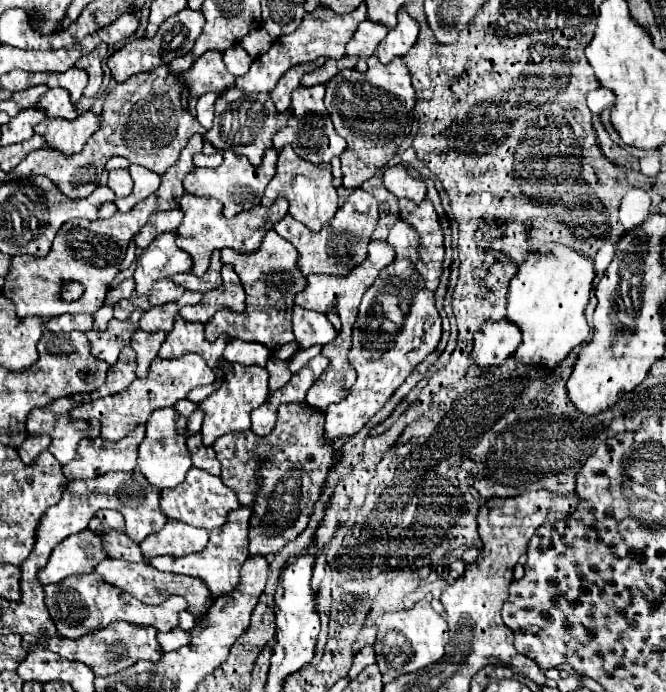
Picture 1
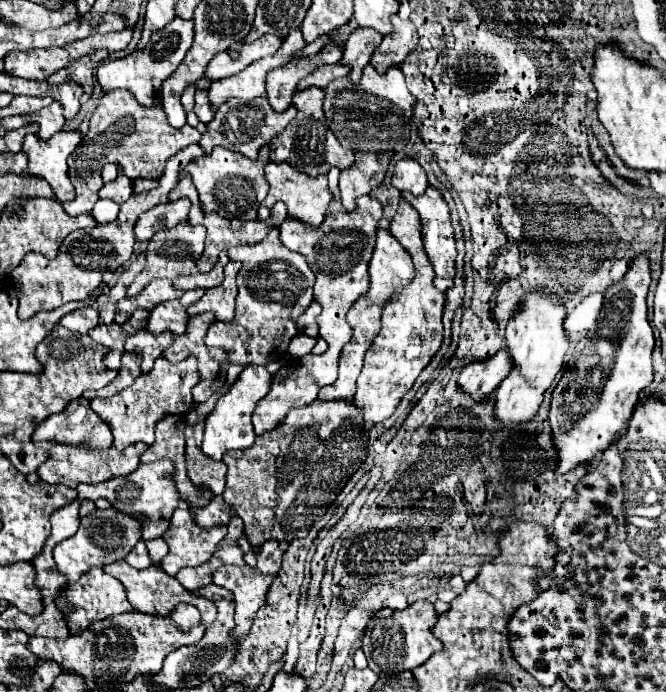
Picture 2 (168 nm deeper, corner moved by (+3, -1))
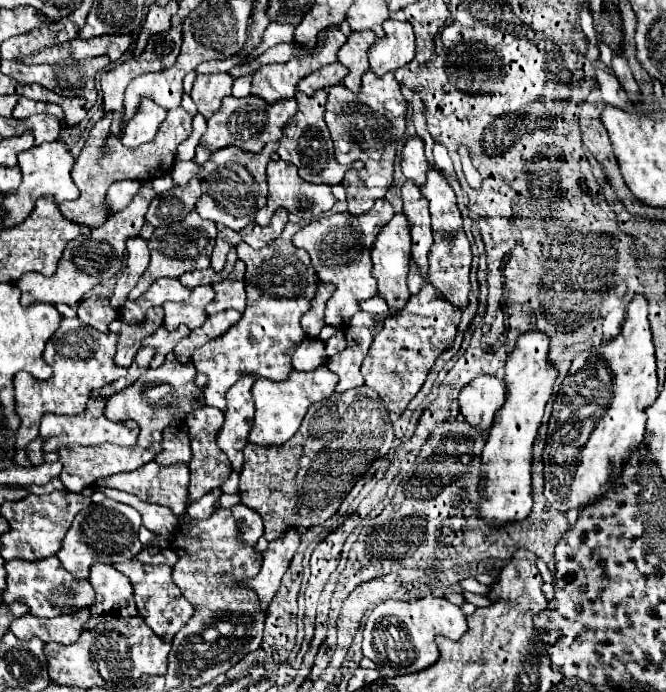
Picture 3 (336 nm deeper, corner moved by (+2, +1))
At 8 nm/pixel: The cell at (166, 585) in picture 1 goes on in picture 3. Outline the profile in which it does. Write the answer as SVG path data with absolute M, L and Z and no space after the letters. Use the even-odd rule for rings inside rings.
M130 559L130 561L118 563L114 567L130 579L130 583L134 587L134 599L136 599L138 613L154 629L154 633L162 633L162 637L172 639L194 615L194 607L190 605L190 601L186 601L186 597L182 597L180 589L174 585L168 565L158 565L158 567L156 565L142 565L140 561Z

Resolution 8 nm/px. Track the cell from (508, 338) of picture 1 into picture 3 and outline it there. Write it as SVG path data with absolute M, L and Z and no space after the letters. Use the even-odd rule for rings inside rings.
M478 375L460 389L460 413L472 425L490 429L494 413L504 405L506 381L498 375Z

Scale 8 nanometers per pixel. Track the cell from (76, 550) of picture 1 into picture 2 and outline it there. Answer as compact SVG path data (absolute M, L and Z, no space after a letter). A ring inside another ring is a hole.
M115 507L95 509L87 517L81 517L81 525L73 537L55 545L53 559L57 559L55 563L59 571L73 583L91 567L103 567L107 563L123 561L125 555L133 551L139 539L141 539L141 523L137 523L137 519L117 511Z

